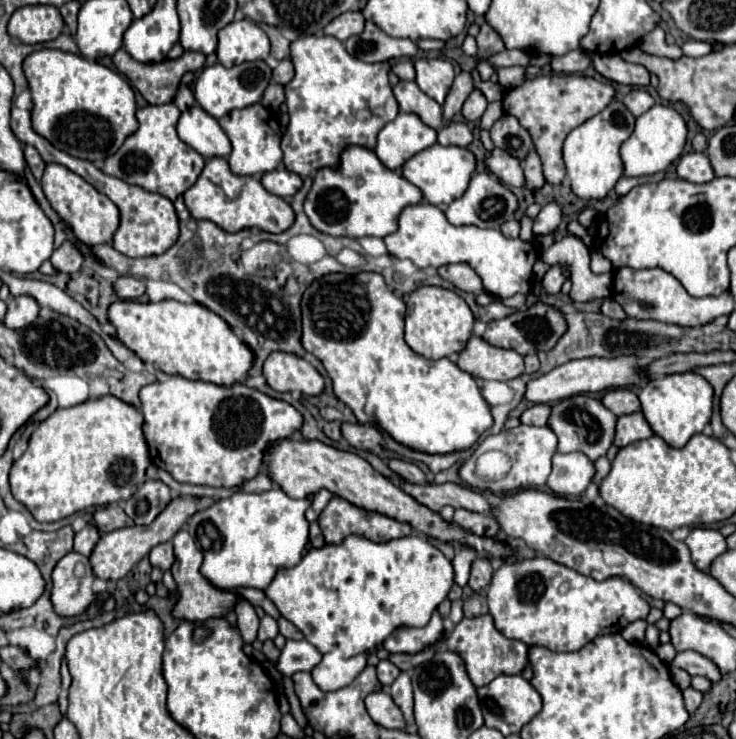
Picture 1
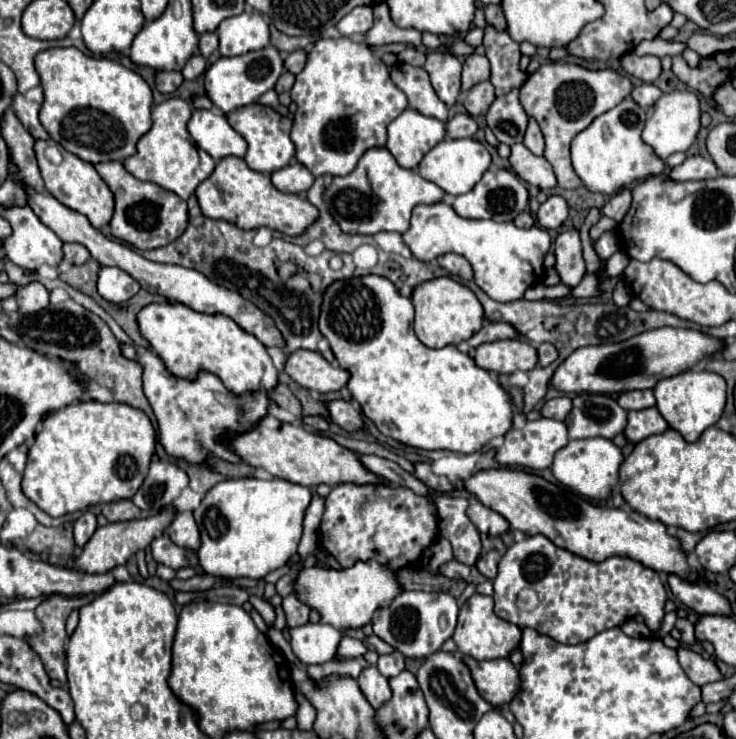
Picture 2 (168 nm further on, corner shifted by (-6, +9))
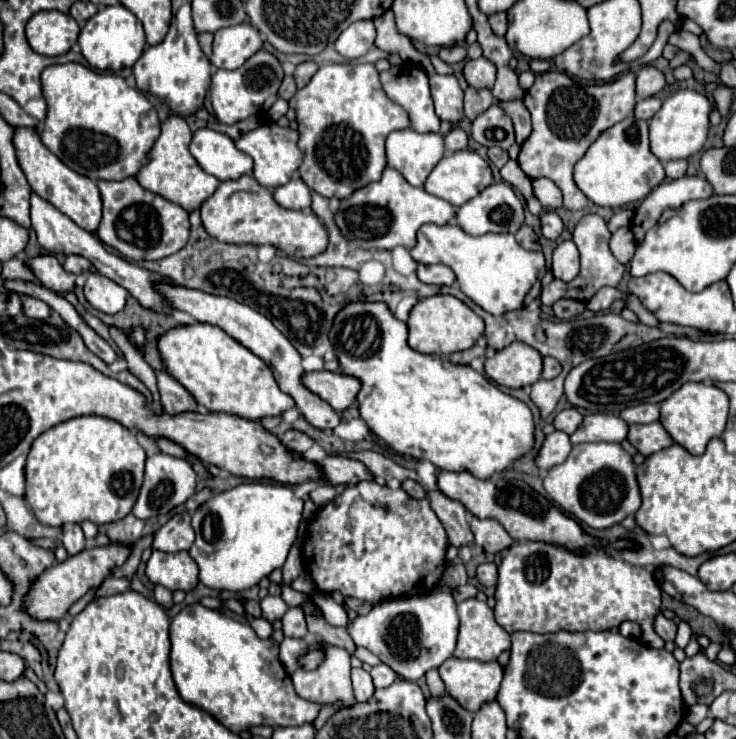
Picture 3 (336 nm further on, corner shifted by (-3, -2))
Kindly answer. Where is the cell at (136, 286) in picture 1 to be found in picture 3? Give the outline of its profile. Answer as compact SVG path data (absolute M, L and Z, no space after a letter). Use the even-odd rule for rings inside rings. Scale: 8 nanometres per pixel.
M91 274L85 282L85 298L95 310L117 314L125 308L129 292L101 274Z

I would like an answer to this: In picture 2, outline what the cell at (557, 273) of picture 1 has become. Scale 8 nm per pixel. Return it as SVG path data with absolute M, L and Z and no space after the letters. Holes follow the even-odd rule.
M578 231L560 233L554 241L554 255L556 255L556 271L560 273L562 283L568 287L576 287L586 273Z

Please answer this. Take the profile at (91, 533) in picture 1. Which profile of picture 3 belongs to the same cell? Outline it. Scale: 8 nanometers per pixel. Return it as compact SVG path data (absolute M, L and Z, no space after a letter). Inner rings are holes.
M71 524L71 526L65 528L65 532L63 532L63 546L69 552L69 556L79 554L87 546L87 538L85 538L85 534L83 534L79 524Z

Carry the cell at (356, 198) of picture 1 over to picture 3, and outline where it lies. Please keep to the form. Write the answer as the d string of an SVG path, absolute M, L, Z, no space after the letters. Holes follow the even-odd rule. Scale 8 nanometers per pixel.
M385 168L381 180L371 182L359 190L355 190L349 198L339 202L339 210L335 212L335 224L339 226L341 234L349 242L357 242L359 248L365 250L393 250L395 246L413 248L415 246L415 232L419 226L433 222L433 224L447 224L455 216L455 208L433 196L427 194L423 188L411 186L395 168Z

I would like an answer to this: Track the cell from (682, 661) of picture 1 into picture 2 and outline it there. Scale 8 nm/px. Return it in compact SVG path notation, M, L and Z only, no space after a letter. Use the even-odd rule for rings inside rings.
M678 619L676 621L676 629L682 633L682 643L694 643L694 625L688 619Z

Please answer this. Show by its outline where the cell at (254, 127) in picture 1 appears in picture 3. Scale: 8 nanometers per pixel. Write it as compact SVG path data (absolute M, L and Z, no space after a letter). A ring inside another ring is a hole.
M275 122L257 126L255 130L243 134L239 140L235 140L235 146L253 158L253 178L269 190L287 184L303 160L301 150L297 148L297 132L291 128L281 128Z

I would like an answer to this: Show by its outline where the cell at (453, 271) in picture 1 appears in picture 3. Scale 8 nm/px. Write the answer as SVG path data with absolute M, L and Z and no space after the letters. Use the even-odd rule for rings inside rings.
M419 264L417 266L417 276L425 284L437 284L437 286L451 286L455 282L455 274L449 266L445 264Z

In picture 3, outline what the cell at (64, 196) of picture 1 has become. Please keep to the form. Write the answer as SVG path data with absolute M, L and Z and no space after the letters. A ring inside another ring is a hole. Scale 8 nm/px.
M15 128L13 144L17 150L19 164L27 176L27 182L33 188L33 192L37 196L41 196L43 200L47 200L49 204L53 204L65 216L69 216L79 228L83 228L91 234L97 232L99 222L101 222L101 214L103 214L101 212L101 192L99 192L97 182L93 182L91 178L81 176L81 174L73 172L71 168L67 168L53 152L49 152L43 146L37 132L33 132L31 128Z

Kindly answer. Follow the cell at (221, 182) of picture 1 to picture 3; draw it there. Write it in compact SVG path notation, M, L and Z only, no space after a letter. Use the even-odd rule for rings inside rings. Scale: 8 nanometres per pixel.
M253 176L223 180L215 194L201 204L201 220L209 236L229 244L271 244L289 258L311 258L325 250L327 232L319 218L309 210L287 210L273 200L271 190L263 188Z

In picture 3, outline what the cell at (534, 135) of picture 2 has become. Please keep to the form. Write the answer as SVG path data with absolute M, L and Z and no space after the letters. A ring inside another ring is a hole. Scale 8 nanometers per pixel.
M513 100L509 104L499 104L513 120L515 124L515 136L517 136L517 144L523 144L529 136L531 136L531 118L527 108L523 106L521 100Z

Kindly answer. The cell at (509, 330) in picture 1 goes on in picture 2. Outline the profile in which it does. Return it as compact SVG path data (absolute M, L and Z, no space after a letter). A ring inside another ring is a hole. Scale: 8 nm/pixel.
M486 321L484 327L468 339L468 345L470 345L470 347L478 347L478 345L482 345L482 343L502 341L502 339L512 339L512 337L516 337L516 329L514 329L512 325Z

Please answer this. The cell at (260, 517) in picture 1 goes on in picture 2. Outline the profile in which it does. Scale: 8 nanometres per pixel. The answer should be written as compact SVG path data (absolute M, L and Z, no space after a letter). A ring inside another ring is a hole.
M240 477L216 483L194 511L200 529L200 567L208 575L262 579L286 565L302 537L302 519L312 501L312 491L278 477Z

